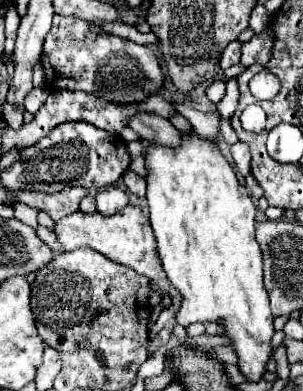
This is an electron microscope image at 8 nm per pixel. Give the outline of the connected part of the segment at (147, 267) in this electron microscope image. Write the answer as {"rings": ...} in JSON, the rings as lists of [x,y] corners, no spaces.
{"rings":[[[129,204],[125,210],[121,210],[119,214],[113,214],[113,216],[103,216],[99,212],[85,214],[81,210],[77,210],[69,216],[63,216],[61,220],[57,220],[53,232],[57,236],[57,242],[63,246],[63,250],[75,250],[75,248],[81,248],[81,246],[93,248],[93,250],[101,252],[103,256],[107,256],[115,262],[121,262],[121,264],[133,268],[135,272],[151,278],[151,282],[155,282],[155,286],[159,286],[163,292],[171,294],[172,305],[170,311],[162,311],[154,326],[149,323],[150,340],[155,339],[159,332],[174,318],[181,305],[181,296],[177,294],[177,290],[173,290],[173,285],[165,278],[165,274],[161,270],[161,262],[159,262],[157,252],[155,252],[157,244],[155,244],[151,226],[149,226],[149,218],[141,212],[141,208]]]}

